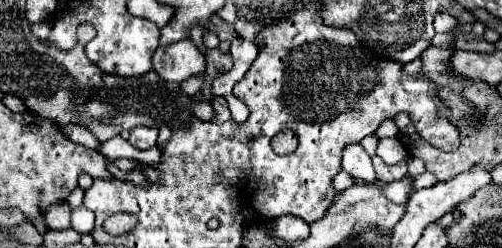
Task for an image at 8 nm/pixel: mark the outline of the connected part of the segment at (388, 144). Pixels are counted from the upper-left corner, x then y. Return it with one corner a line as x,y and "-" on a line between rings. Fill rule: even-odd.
390,137
390,139
380,139
380,143
378,143
378,157
384,163
394,165
394,163
406,159
408,151
406,151
406,147
402,145
402,141
398,137

